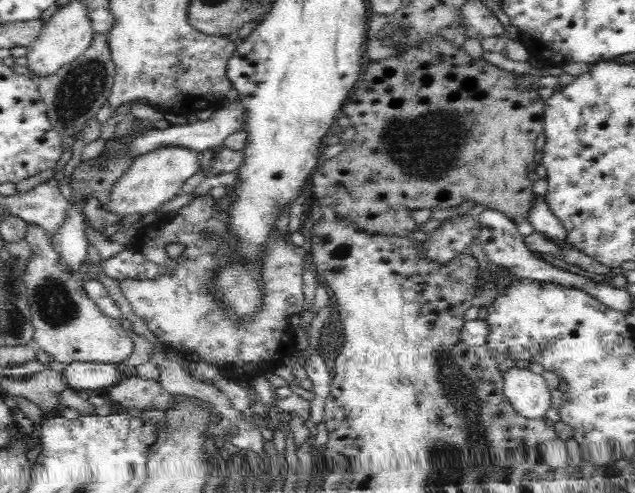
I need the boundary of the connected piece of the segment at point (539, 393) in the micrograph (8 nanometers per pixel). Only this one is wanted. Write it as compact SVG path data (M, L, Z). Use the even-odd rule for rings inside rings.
M513 369L502 383L507 401L518 414L536 421L545 419L551 407L551 392L541 374L531 375L528 369Z

